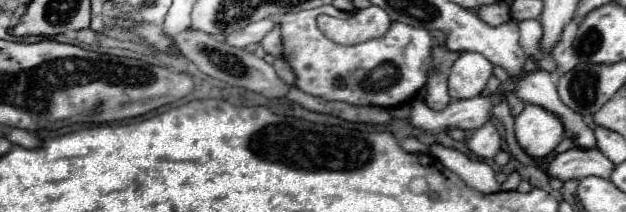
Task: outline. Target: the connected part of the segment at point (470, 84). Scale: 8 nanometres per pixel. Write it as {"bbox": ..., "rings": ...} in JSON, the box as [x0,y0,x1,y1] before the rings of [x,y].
{"bbox":[449,52,493,100],"rings":[[[463,52],[449,72],[449,96],[453,100],[479,96],[491,74],[493,64],[487,58],[477,52]]]}

